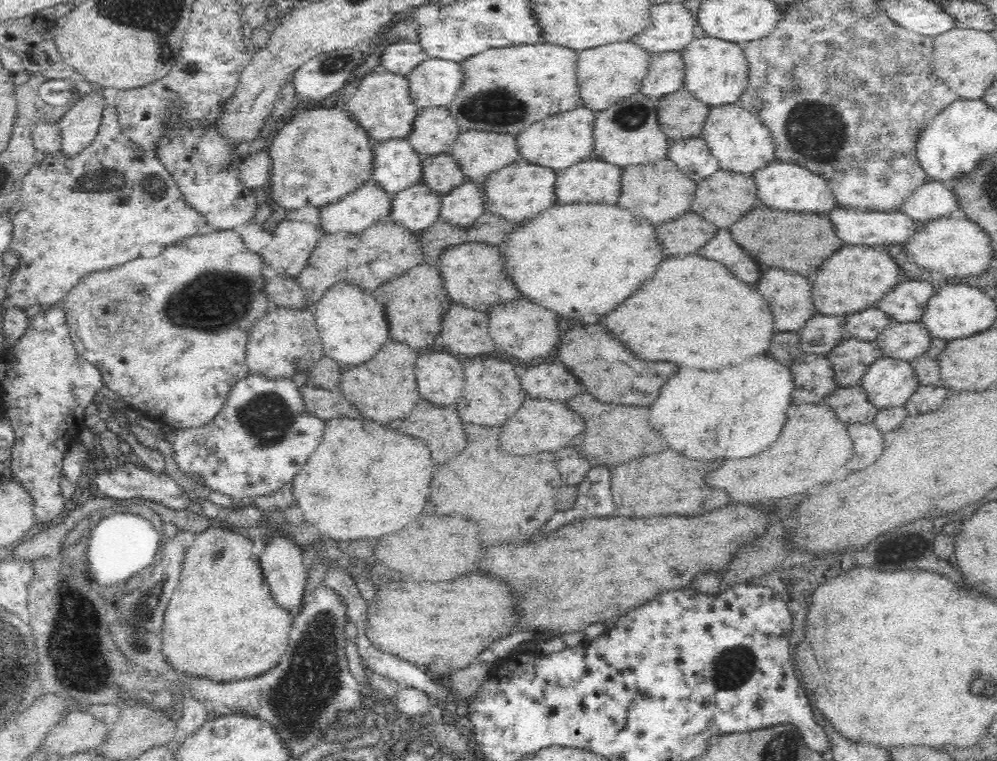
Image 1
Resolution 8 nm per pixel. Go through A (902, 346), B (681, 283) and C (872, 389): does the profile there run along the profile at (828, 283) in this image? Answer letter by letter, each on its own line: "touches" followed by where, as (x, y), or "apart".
A: apart
B: apart
C: apart

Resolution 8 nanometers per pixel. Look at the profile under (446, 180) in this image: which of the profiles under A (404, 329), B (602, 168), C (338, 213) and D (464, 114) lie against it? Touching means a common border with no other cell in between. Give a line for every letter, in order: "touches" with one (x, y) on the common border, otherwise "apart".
A: apart
B: apart
C: apart
D: apart

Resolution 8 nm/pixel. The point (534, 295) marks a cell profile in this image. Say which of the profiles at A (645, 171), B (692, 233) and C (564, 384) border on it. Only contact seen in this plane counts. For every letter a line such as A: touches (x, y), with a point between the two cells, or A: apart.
A: touches (636, 214)
B: touches (658, 242)
C: apart

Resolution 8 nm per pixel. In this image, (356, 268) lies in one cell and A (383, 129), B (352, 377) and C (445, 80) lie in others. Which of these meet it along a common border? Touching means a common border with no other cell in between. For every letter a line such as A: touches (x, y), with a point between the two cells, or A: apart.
A: apart
B: apart
C: apart

